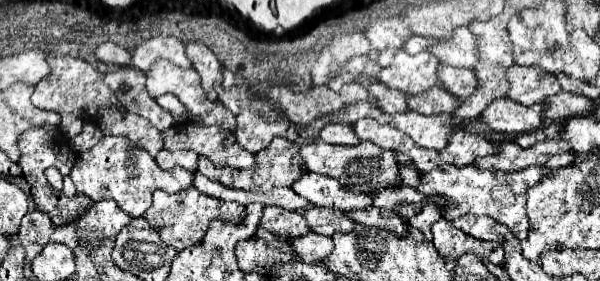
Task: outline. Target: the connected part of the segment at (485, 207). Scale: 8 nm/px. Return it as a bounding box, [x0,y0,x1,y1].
[417,164,557,240]

